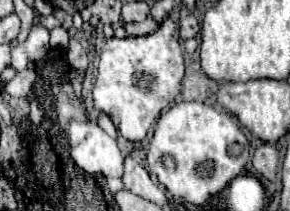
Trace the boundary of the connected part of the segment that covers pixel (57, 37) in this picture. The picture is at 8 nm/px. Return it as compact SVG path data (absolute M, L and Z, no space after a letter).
M56 26L54 30L50 30L50 46L56 46L56 48L68 46L68 32L62 26Z

